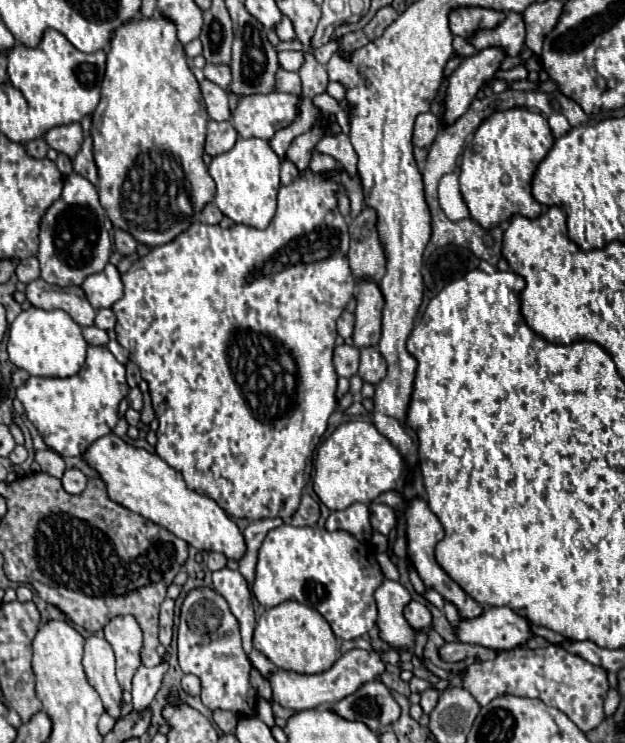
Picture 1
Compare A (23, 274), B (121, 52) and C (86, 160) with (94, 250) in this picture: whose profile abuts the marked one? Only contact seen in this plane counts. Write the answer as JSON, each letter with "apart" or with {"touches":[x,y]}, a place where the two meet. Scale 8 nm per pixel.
{"A":{"touches":[39,266]},"B":{"touches":[101,204]},"C":{"touches":[85,178]}}

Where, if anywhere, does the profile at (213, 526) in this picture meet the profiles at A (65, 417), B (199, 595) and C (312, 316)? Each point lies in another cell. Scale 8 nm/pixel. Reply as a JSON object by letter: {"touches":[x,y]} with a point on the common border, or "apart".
{"A":{"touches":[96,440]},"B":"apart","C":{"touches":[191,488]}}

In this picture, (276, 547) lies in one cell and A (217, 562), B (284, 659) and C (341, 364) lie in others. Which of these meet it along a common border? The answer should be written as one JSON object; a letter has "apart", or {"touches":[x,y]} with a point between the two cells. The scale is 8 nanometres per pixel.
{"A":"apart","B":{"touches":[311,608]},"C":"apart"}

